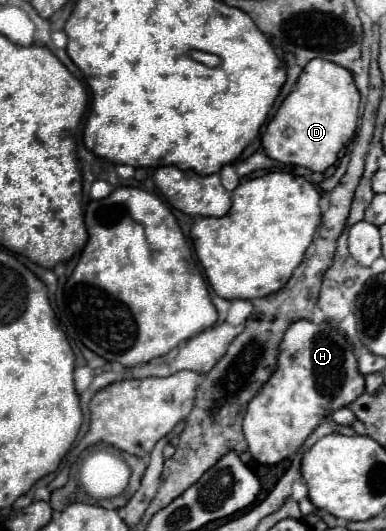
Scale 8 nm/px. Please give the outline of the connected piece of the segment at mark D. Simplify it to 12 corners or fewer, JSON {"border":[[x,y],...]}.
{"border":[[312,59],[262,135],[268,157],[324,173],[354,137],[352,73]]}

